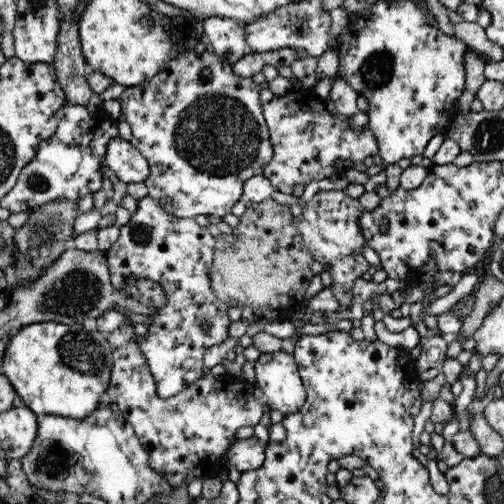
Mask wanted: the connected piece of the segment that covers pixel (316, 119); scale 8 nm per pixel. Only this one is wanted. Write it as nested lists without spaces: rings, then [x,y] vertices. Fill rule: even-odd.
[[[291,90],[263,103],[262,113],[268,124],[273,155],[265,166],[263,175],[268,177],[275,191],[292,196],[298,184],[310,184],[338,174],[338,160],[347,160],[354,165],[362,163],[366,156],[379,154],[378,143],[368,127],[362,130],[351,128],[350,117],[338,112],[331,114],[312,90]]]

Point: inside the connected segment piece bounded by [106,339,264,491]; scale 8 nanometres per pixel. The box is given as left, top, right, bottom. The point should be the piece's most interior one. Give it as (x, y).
(187, 436)

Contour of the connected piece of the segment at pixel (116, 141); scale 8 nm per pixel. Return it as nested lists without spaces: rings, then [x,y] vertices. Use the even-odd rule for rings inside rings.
[[[120,135],[108,141],[105,163],[126,184],[144,182],[150,174],[146,157]]]

